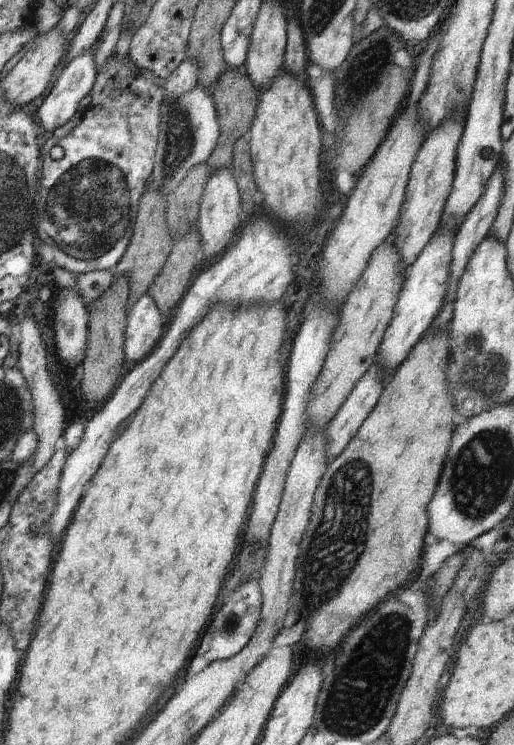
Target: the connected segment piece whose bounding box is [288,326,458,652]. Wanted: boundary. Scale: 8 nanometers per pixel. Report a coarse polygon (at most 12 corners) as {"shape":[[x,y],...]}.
{"shape":[[430,328],[321,479],[289,601],[328,652],[419,572],[458,420]]}

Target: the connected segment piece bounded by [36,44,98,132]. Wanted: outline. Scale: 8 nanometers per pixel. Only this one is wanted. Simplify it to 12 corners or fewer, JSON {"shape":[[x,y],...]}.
{"shape":[[97,46],[64,65],[36,112],[53,132],[76,114],[98,77]]}

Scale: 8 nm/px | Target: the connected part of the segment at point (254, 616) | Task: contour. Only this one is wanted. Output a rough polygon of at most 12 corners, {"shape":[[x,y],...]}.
{"shape":[[256,581],[230,593],[209,618],[207,663],[248,645],[262,615]]}

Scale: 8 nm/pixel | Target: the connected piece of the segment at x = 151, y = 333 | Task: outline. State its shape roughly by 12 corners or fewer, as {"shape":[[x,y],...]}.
{"shape":[[147,293],[128,306],[123,352],[129,366],[163,336]]}

